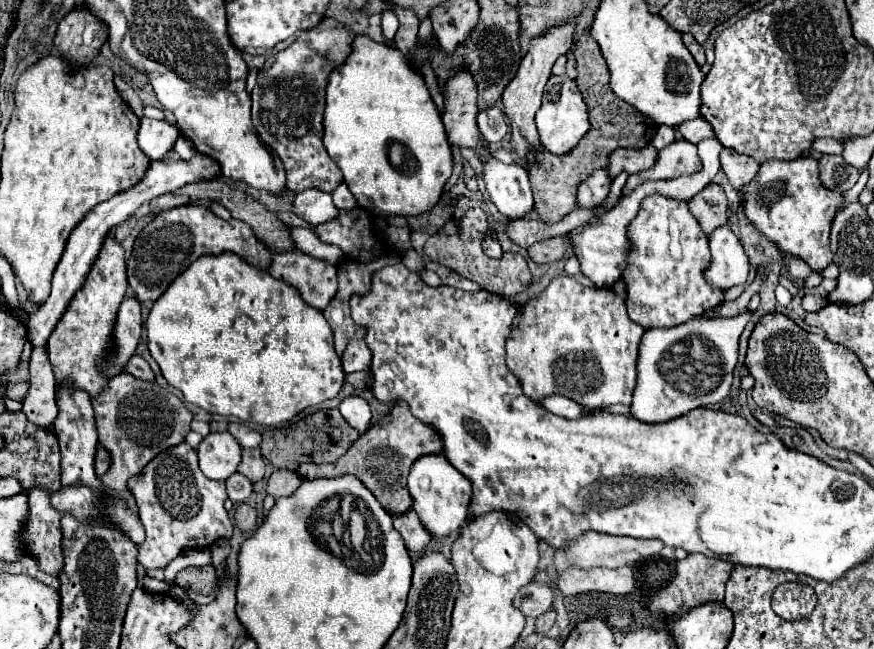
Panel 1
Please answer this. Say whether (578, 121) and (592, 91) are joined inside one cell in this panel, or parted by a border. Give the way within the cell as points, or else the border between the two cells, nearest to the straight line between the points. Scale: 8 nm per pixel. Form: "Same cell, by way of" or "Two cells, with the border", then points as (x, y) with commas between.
Two cells, with the border (545, 151), (557, 155), (567, 154), (590, 131), (591, 124), (588, 105), (575, 79)

